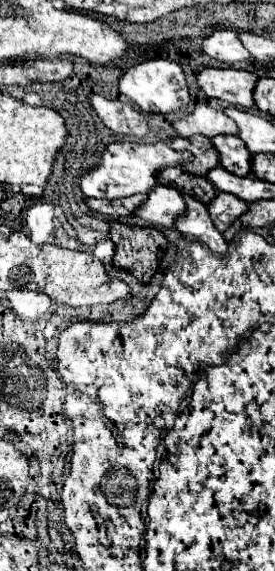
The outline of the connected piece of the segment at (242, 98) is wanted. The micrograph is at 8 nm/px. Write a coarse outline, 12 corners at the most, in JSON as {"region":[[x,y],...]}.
{"region":[[202,69],[196,83],[208,99],[246,109],[258,77],[236,69]]}

